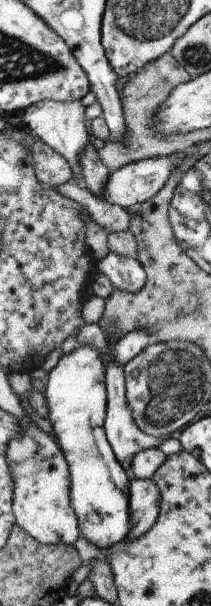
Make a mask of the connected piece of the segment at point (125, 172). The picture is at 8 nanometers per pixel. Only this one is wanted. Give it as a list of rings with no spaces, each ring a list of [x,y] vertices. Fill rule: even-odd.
[[[169,157],[148,158],[126,164],[117,170],[111,170],[107,184],[105,184],[105,192],[103,192],[101,198],[105,202],[109,202],[109,204],[114,204],[124,209],[132,204],[142,204],[163,188],[175,166],[176,163],[173,164]]]

